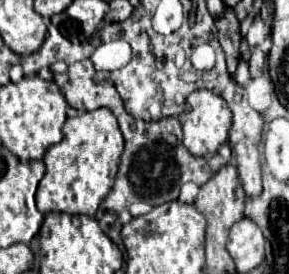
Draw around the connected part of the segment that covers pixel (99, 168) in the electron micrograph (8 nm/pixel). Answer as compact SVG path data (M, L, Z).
M98 108L94 112L82 112L68 118L62 126L62 134L62 142L50 146L44 154L46 174L36 190L36 206L42 214L68 212L94 216L114 184L118 160L124 150L122 132L114 114L106 108Z

